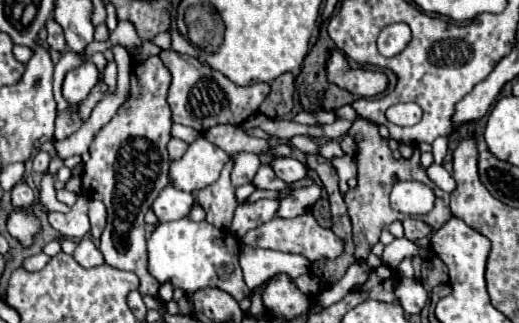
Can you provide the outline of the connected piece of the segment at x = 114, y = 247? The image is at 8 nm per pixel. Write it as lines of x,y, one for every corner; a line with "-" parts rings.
151,57
131,69
129,99
121,105
111,123
105,125
93,139
89,147
91,159
85,163
81,173
83,193
91,199
103,201
107,207
107,225
99,243
105,263
115,269
133,271
141,281
139,293
155,299
159,295
159,283
147,269
143,215
151,209
159,191
169,185
171,161
167,157
167,143
171,139
173,123
171,109
167,105
169,83
169,69
159,57

